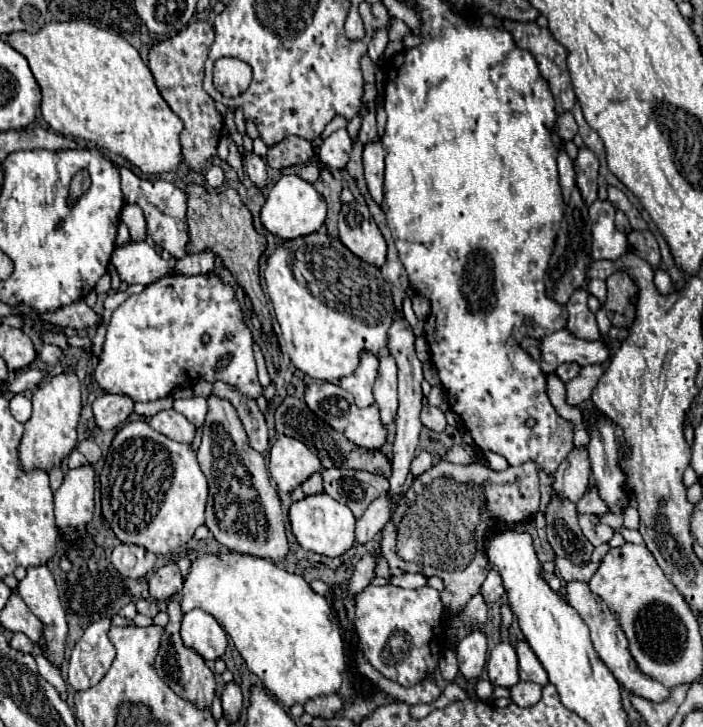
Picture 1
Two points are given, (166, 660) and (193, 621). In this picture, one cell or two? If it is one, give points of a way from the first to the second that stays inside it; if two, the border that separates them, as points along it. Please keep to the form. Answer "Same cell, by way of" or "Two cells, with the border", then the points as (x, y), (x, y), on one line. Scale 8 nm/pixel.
Two cells, with the border (184, 614), (180, 626), (180, 636), (183, 640), (183, 645), (193, 649), (195, 653), (198, 653), (209, 664)

